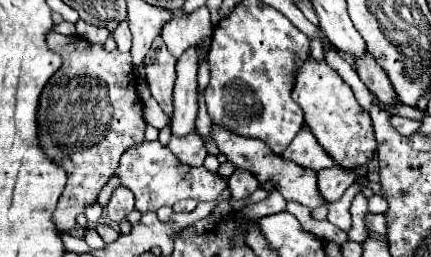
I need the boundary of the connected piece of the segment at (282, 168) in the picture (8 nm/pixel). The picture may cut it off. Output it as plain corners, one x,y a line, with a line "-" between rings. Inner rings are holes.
212,125
212,137
218,143
220,153
224,153
226,159
236,169
250,171
260,181
260,185
270,181
274,185
274,191
282,193
282,197
286,201
296,201
296,203
302,203
302,205
306,205
310,209
314,209
318,205
324,205
322,197
318,197
316,173
312,169
302,169
302,167
294,165
292,161
282,161
282,157
270,153
270,149
266,149
266,145
262,145
262,141
246,139
246,137
234,137
234,133
226,133
226,129
218,129
216,125

